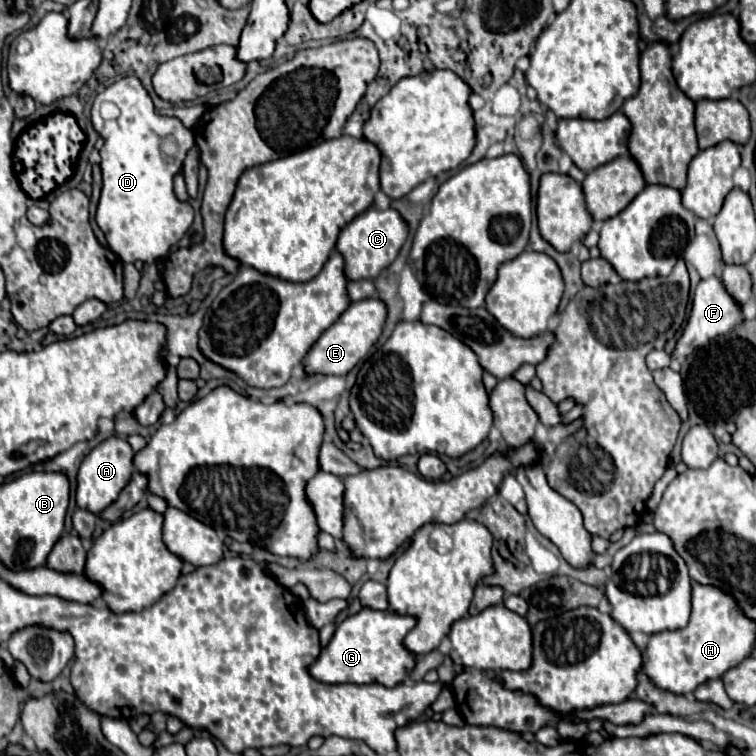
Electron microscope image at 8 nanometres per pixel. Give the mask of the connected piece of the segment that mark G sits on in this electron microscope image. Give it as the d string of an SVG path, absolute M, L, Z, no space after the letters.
M362 609L360 613L344 619L342 623L338 623L338 629L332 637L332 641L328 643L326 649L322 649L320 657L312 663L310 667L310 675L322 683L356 683L356 685L364 685L364 683L380 683L386 687L394 687L398 683L402 683L406 679L406 671L412 671L416 667L416 655L412 651L406 649L404 645L404 637L408 635L408 631L416 625L416 617L412 615L398 615L392 609L386 611L374 611L374 609Z

